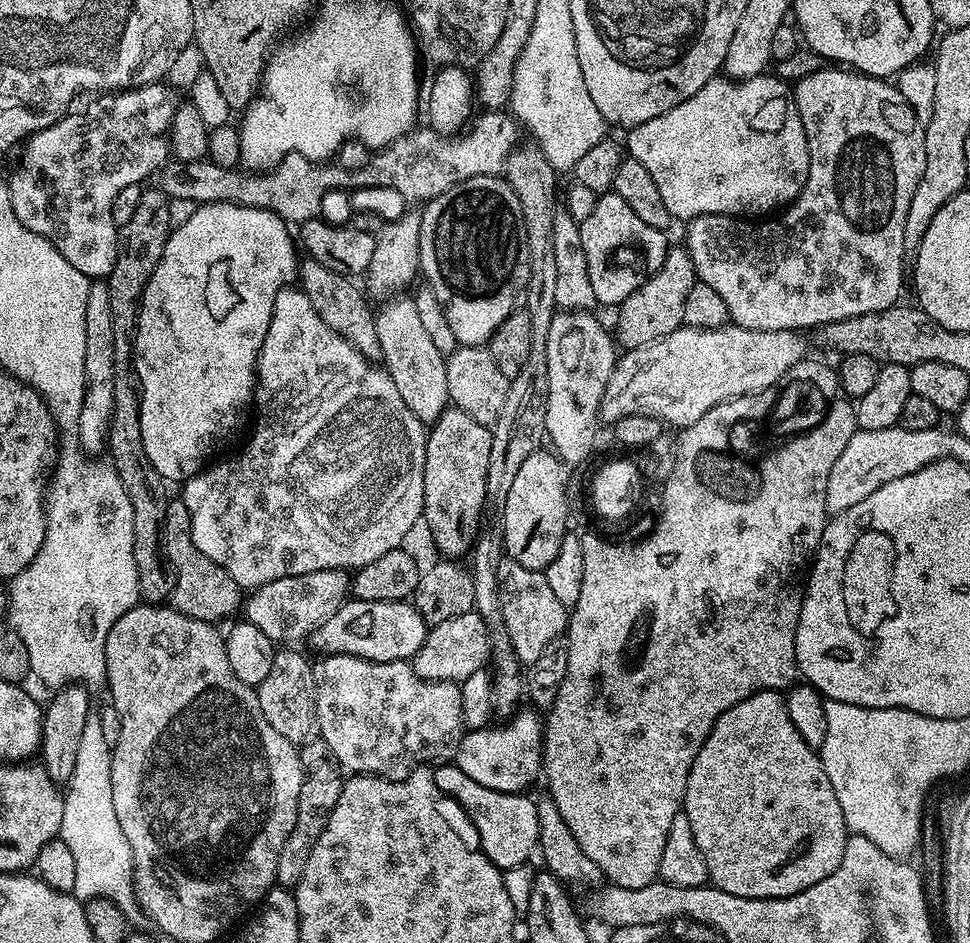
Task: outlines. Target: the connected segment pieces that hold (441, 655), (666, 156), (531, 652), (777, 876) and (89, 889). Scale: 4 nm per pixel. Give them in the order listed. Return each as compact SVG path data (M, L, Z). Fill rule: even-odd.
M475 610L461 612L454 618L443 618L427 629L422 646L410 663L414 674L423 680L459 682L470 678L474 670L485 667L490 660L488 627Z
M774 74L752 76L748 80L711 80L698 94L686 98L686 102L635 125L629 132L632 133L626 143L627 155L650 170L650 178L658 186L666 210L677 221L687 222L695 216L710 214L760 218L775 213L772 212L775 208L783 209L795 200L808 177L810 154L806 130L789 85Z
M510 558L498 562L496 571L500 583L500 605L502 606L502 622L506 634L510 638L510 646L514 646L514 654L521 665L532 664L550 642L561 639L565 635L569 609L558 602L558 597L550 590L550 582L546 582L543 571L535 572Z
M765 690L748 696L742 702L738 702L730 710L726 710L716 720L712 727L712 733L706 738L702 750L692 763L692 769L686 782L682 811L686 818L690 818L690 830L694 830L694 842L698 842L698 850L702 850L702 858L706 862L709 881L715 887L726 890L726 894L734 894L738 898L747 900L777 900L783 896L793 896L810 886L814 882L822 882L842 862L844 847L850 835L847 825L844 824L842 808L838 804L838 797L834 794L834 788L830 784L830 778L826 776L823 762L817 749L806 746L802 734L794 730L794 722L790 722L788 713L788 701L779 691Z
M89 714L82 739L78 745L78 762L74 762L74 774L67 777L68 792L63 793L64 809L59 839L70 846L74 854L74 886L71 895L81 902L92 899L108 899L132 918L137 915L136 889L132 883L132 851L122 826L118 826L118 814L114 814L114 798L110 786L112 745L102 735L99 715Z

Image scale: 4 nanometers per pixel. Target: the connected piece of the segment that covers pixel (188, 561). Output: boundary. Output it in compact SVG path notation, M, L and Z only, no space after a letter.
M172 498L164 506L164 522L160 526L162 551L176 581L170 601L171 607L195 620L221 622L242 608L242 589L222 566L199 552L192 541L192 527L183 499Z

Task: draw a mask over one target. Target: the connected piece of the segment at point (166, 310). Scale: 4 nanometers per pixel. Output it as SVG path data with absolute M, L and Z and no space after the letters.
M215 200L212 204L199 205L191 214L190 218L183 221L179 226L173 227L166 246L164 247L164 253L162 258L158 262L158 266L154 270L154 274L150 278L150 282L144 287L144 293L140 299L140 312L136 315L136 342L134 345L134 375L136 383L138 385L138 391L140 393L140 425L142 426L142 446L146 450L146 458L150 458L150 462L154 466L154 470L158 470L158 474L165 482L183 482L189 480L191 476L197 476L205 467L208 455L211 454L212 448L216 448L236 427L240 424L240 415L244 412L244 407L249 407L250 401L254 396L254 389L256 386L256 363L260 357L260 351L262 350L262 342L266 338L266 330L270 326L270 318L272 317L272 311L274 310L274 302L276 296L282 289L289 287L297 279L298 276L298 255L296 256L296 248L292 245L292 238L294 242L294 236L288 233L289 225L285 221L281 220L279 216L276 216L270 210L262 210L261 208L251 208L251 206L242 206L241 204L231 204L225 200Z

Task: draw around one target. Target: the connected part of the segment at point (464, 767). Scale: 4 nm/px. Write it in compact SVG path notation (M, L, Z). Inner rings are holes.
M517 711L500 725L486 728L474 728L465 731L456 747L454 762L462 774L470 774L474 782L490 786L490 790L499 792L523 793L535 782L542 772L542 749L544 747L544 729L542 720L532 712Z

